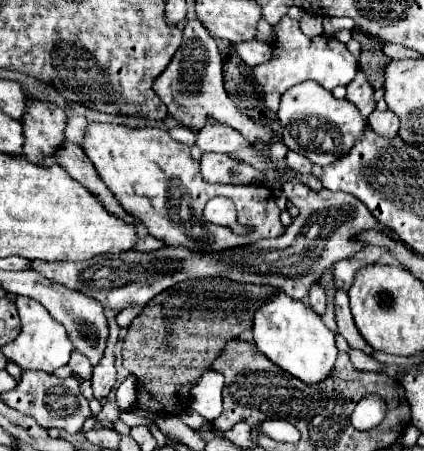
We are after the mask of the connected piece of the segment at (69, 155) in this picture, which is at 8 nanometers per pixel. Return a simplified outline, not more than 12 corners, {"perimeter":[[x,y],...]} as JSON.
{"perimeter":[[65,141],[55,155],[75,181],[111,215],[139,225],[103,185],[79,145]]}

